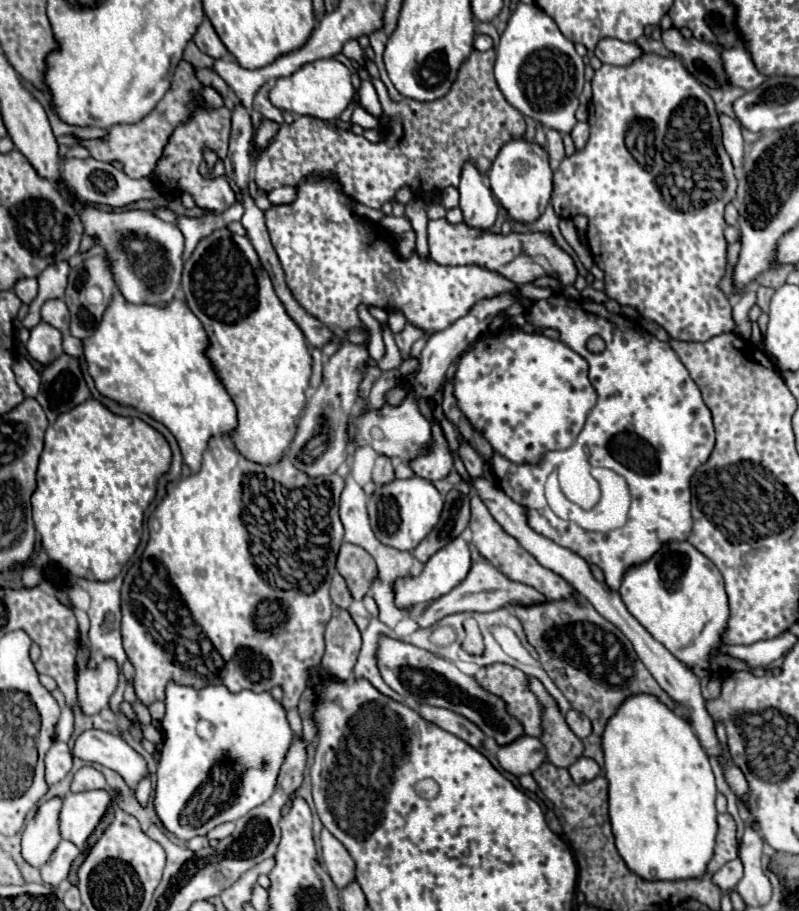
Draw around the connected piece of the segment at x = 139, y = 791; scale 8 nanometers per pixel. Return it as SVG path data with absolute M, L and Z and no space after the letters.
M144 778L144 780L140 780L140 784L138 784L138 788L136 788L136 798L138 798L138 802L142 804L142 806L146 806L146 802L148 802L148 798L150 798L150 780L148 778Z

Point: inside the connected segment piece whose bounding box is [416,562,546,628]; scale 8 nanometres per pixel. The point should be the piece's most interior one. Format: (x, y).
(484, 589)

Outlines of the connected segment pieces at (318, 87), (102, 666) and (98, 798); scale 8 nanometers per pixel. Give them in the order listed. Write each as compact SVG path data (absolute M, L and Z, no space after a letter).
M334 58L304 64L292 76L276 80L274 88L270 90L270 102L276 108L298 114L298 116L314 116L314 118L328 120L328 122L338 120L338 116L352 102L352 96L354 96L354 86L352 86L350 70L342 62L338 62Z
M114 660L100 662L86 676L76 678L78 686L78 706L82 714L92 716L108 706L108 700L118 684L118 666Z
M112 788L66 794L64 808L60 812L62 838L72 840L78 848L84 848L88 836L94 832L98 822L104 818L108 806L116 798L118 798L118 792Z

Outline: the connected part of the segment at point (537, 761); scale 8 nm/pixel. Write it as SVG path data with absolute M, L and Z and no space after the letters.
M520 736L514 742L500 746L496 758L500 768L514 776L532 774L546 760L544 746L532 736Z

